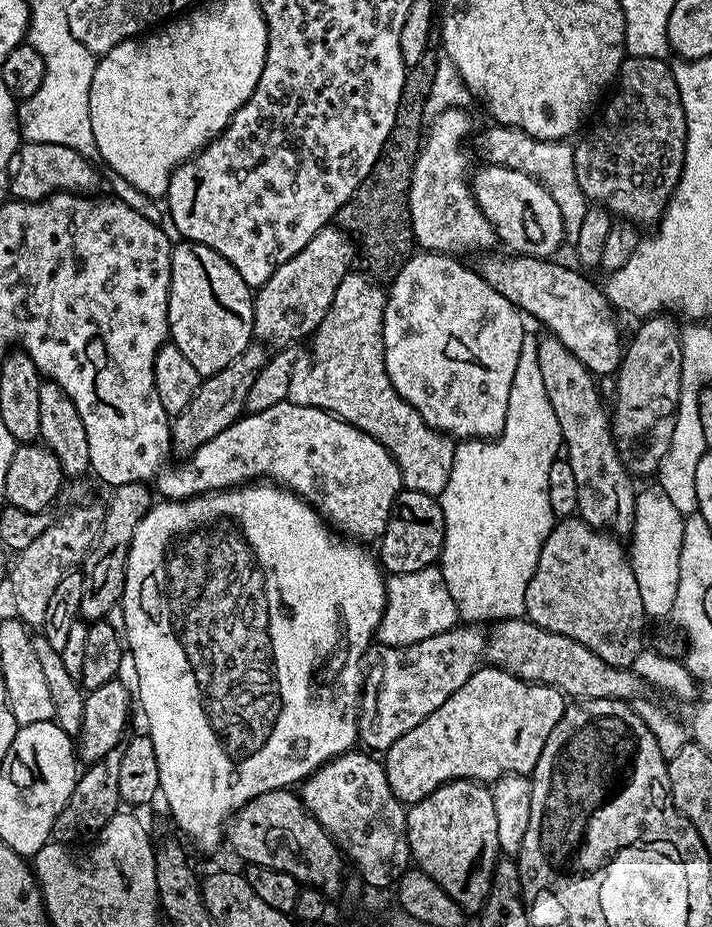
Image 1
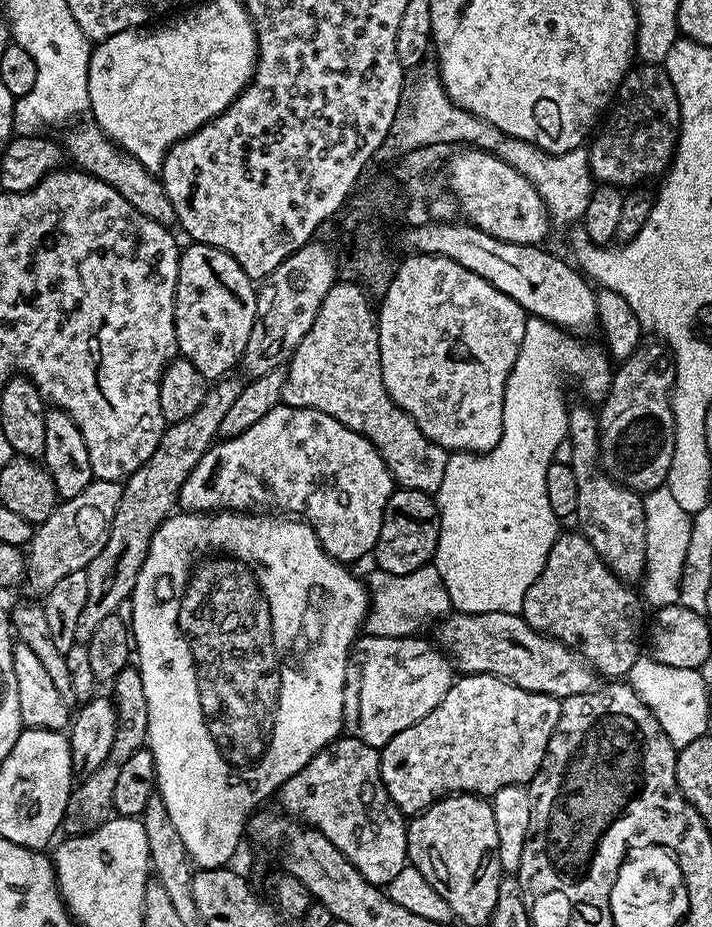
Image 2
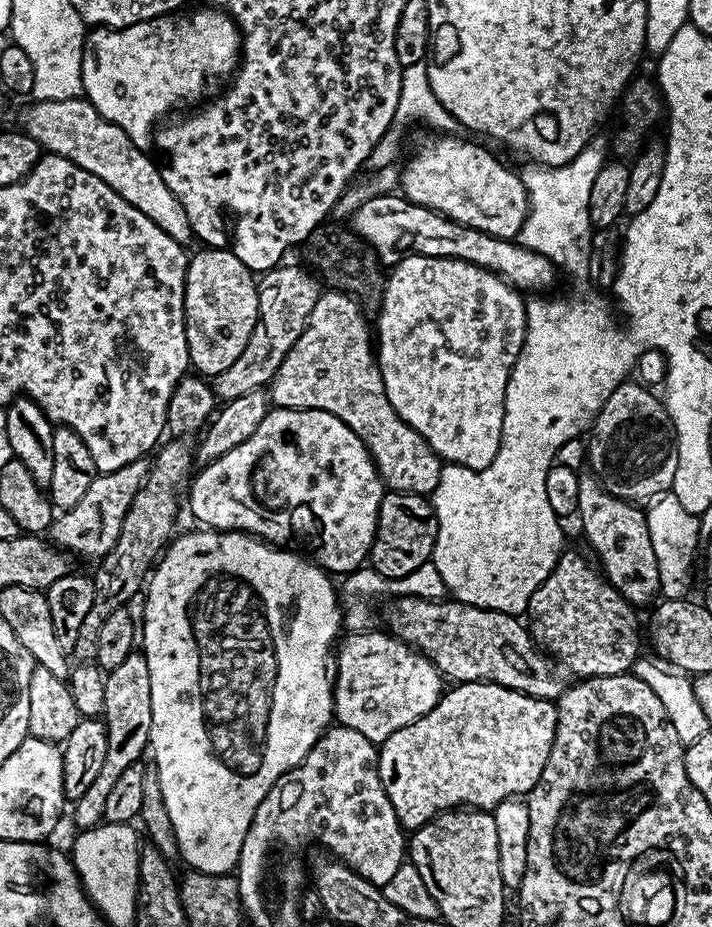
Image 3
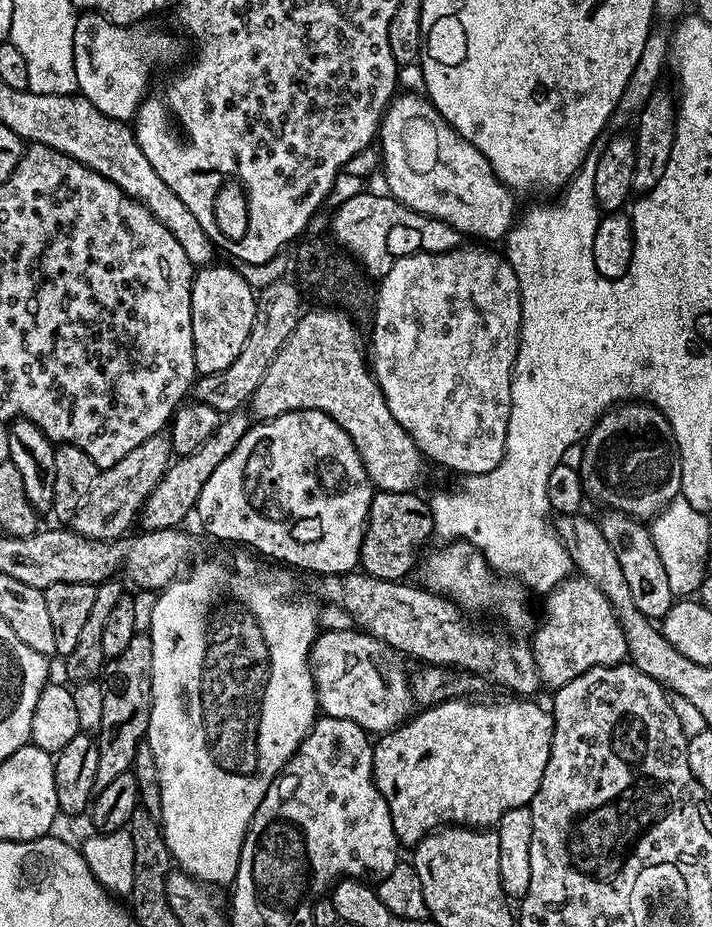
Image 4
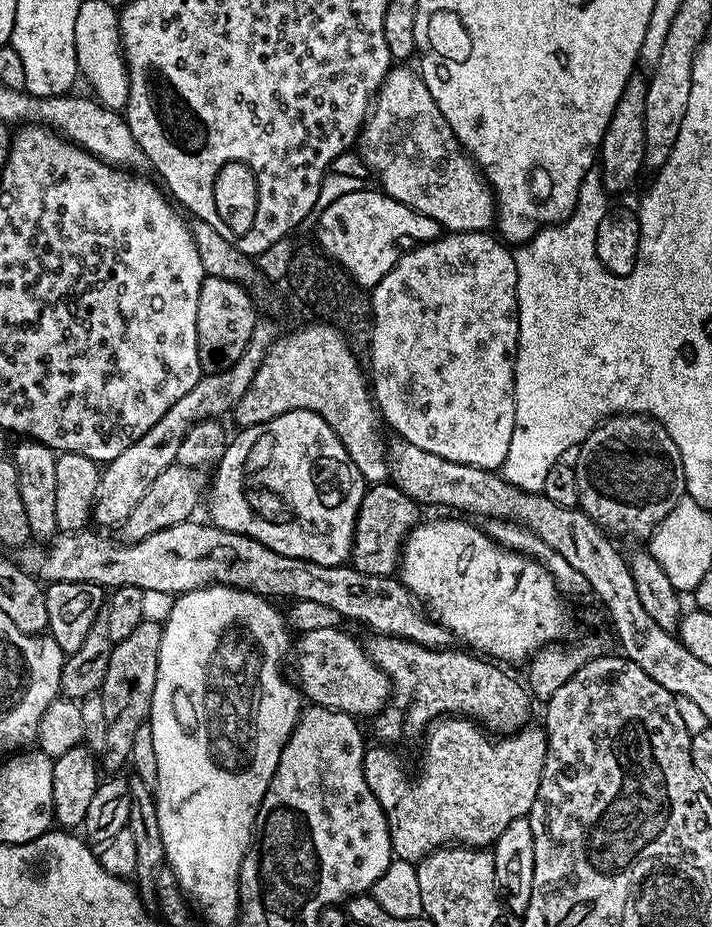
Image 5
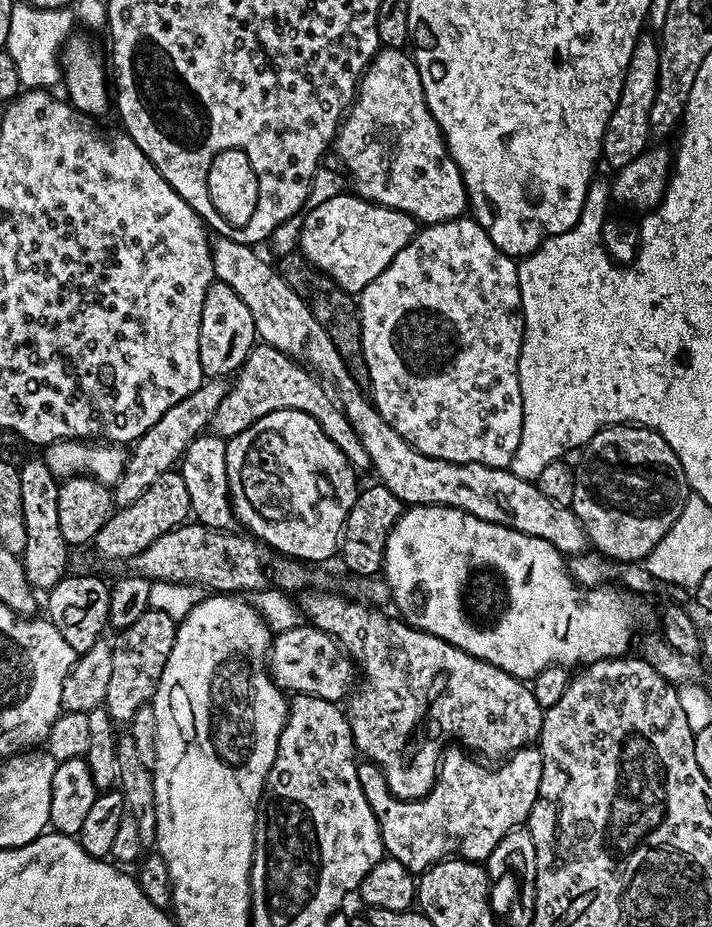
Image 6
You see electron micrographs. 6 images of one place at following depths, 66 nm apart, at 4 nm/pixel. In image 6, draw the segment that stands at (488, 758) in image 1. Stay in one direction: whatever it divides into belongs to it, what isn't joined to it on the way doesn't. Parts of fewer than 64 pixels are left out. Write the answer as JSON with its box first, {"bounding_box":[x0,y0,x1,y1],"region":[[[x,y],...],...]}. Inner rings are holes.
{"bounding_box":[356,746,544,874],"region":[[[460,746],[445,747],[442,756],[444,761],[431,790],[420,800],[399,800],[376,764],[356,765],[362,794],[366,794],[366,802],[370,802],[374,818],[378,818],[385,853],[413,874],[457,854],[461,860],[487,861],[505,834],[527,821],[538,798],[538,786],[542,786],[544,759],[536,746],[519,748],[499,766],[481,762]]]}

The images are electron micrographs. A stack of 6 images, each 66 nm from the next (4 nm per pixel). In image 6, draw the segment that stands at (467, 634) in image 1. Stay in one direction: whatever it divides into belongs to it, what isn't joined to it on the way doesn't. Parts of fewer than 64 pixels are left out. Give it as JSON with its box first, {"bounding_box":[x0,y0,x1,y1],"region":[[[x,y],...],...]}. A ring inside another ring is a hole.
{"bounding_box":[268,622,354,702],"region":[[[301,622],[294,630],[273,635],[272,646],[268,649],[268,672],[275,684],[288,694],[317,696],[340,702],[354,688],[352,659],[336,643],[335,638],[307,622]]]}

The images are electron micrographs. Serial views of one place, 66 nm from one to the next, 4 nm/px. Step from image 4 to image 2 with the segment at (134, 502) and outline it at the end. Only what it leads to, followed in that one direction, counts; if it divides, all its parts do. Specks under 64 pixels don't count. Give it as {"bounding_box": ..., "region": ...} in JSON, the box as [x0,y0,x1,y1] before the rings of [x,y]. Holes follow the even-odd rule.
{"bounding_box":[26,479,123,594],"region":[[[93,479],[82,494],[69,500],[60,500],[54,514],[46,522],[35,525],[32,542],[26,548],[26,585],[32,592],[47,594],[66,574],[83,572],[106,546],[118,502],[122,498],[123,483],[118,480]]]}

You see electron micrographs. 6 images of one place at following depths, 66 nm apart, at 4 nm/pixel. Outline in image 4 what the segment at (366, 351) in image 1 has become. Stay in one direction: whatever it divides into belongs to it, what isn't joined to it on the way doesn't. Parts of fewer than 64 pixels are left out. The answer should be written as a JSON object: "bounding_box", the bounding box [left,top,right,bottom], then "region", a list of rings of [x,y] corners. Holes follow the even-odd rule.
{"bounding_box":[250,306,426,492],"region":[[[316,306],[313,312],[305,311],[282,350],[278,350],[278,358],[270,362],[266,378],[258,382],[258,390],[254,390],[250,401],[251,415],[263,422],[287,412],[318,410],[334,418],[350,434],[373,489],[416,492],[424,480],[426,458],[414,438],[398,426],[398,418],[390,414],[390,406],[386,406],[386,398],[356,335],[356,325],[338,308]]]}

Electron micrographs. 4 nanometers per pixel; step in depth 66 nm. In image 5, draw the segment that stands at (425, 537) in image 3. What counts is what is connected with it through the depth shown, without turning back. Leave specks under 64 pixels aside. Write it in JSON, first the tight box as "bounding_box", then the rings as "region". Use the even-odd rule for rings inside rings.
{"bounding_box":[351,482,421,575],"region":[[[391,482],[365,487],[354,526],[351,567],[357,568],[362,574],[393,575],[400,566],[400,554],[405,538],[421,523],[420,512],[421,505],[415,504]]]}

